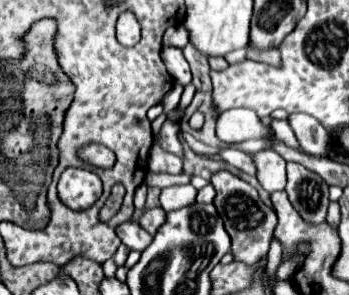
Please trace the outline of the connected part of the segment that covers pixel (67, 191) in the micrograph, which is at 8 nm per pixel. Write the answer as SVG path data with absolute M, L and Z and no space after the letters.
M65 168L59 186L59 200L71 210L87 210L101 196L101 180L95 172L85 168Z

